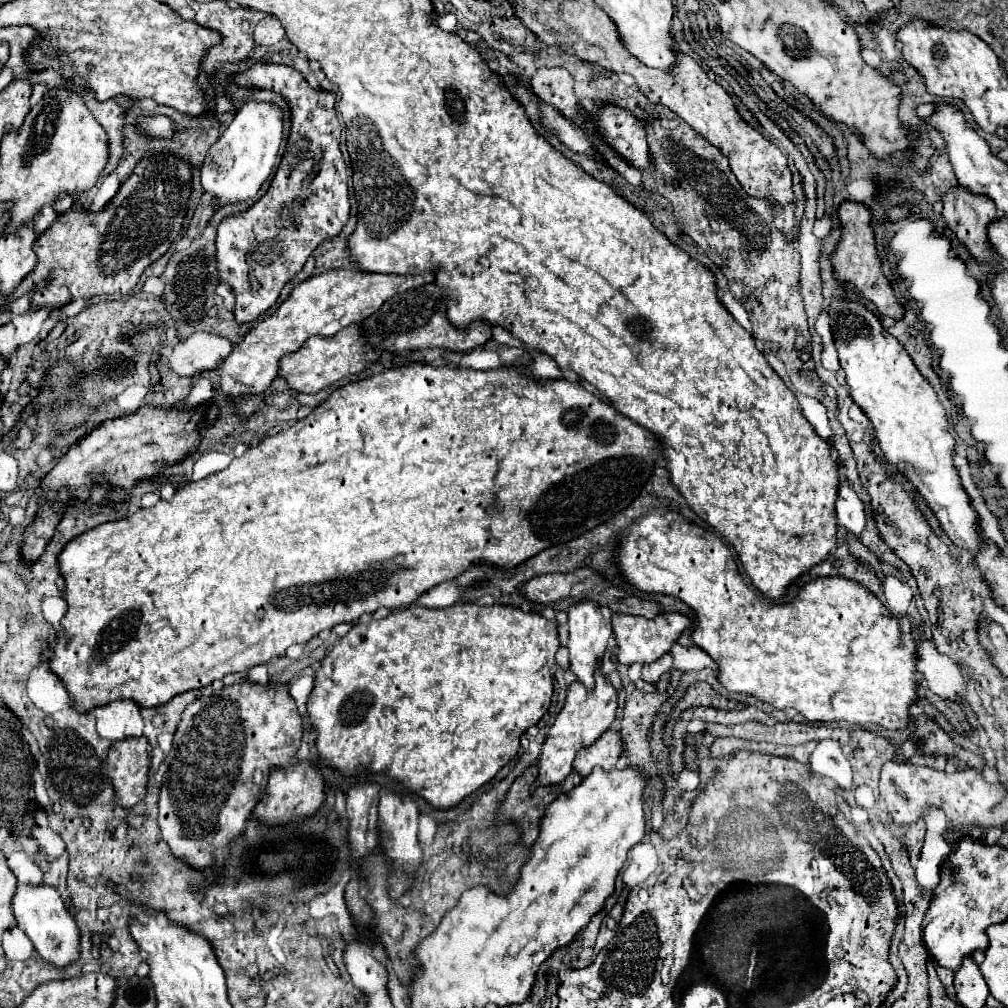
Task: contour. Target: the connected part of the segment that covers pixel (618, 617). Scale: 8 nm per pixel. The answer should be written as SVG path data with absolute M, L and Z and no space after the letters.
M660 611L654 619L646 617L632 617L622 613L612 613L612 627L614 627L614 639L616 639L616 661L622 665L632 663L652 663L660 655L668 653L674 645L674 641L680 637L680 633L690 627L690 619L682 613L668 613Z

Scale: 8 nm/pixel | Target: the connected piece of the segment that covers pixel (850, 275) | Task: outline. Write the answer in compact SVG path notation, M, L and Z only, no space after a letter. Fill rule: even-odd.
M842 201L838 207L838 221L842 225L840 241L836 243L834 251L830 253L830 263L834 269L834 277L842 283L854 285L858 295L864 301L874 303L874 307L892 319L902 319L904 309L900 307L898 299L894 297L894 291L886 279L886 275L880 269L880 259L874 245L874 233L870 229L870 211L868 207L856 203L856 201Z

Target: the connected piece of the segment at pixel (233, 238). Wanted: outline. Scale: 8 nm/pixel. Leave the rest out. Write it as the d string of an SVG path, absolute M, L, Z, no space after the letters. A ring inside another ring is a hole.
M256 63L248 71L234 73L232 81L240 87L254 87L254 89L270 89L284 97L284 101L290 107L290 137L286 145L286 155L280 161L280 167L270 183L268 193L256 201L252 209L246 213L228 217L218 227L216 237L216 267L220 271L220 283L230 285L230 289L236 295L236 307L234 317L238 323L250 323L256 321L266 309L270 309L284 283L298 275L306 263L306 259L312 255L312 251L326 239L336 237L342 227L348 221L350 203L348 203L348 175L346 175L346 163L342 159L340 150L341 124L334 113L334 93L324 89L312 89L308 81L288 65L276 65L276 63Z

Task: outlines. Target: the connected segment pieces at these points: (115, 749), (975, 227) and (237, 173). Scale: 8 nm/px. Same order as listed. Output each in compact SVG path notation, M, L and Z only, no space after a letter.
M144 737L114 741L110 745L106 765L118 807L130 809L144 799L150 767L148 741Z
M956 185L942 195L942 217L978 261L992 261L986 235L986 225L998 217L992 199L982 199Z
M248 101L236 113L232 123L224 129L222 137L208 149L202 169L200 183L204 193L210 193L216 205L236 205L256 197L262 183L270 177L276 153L282 141L282 113L272 103Z

